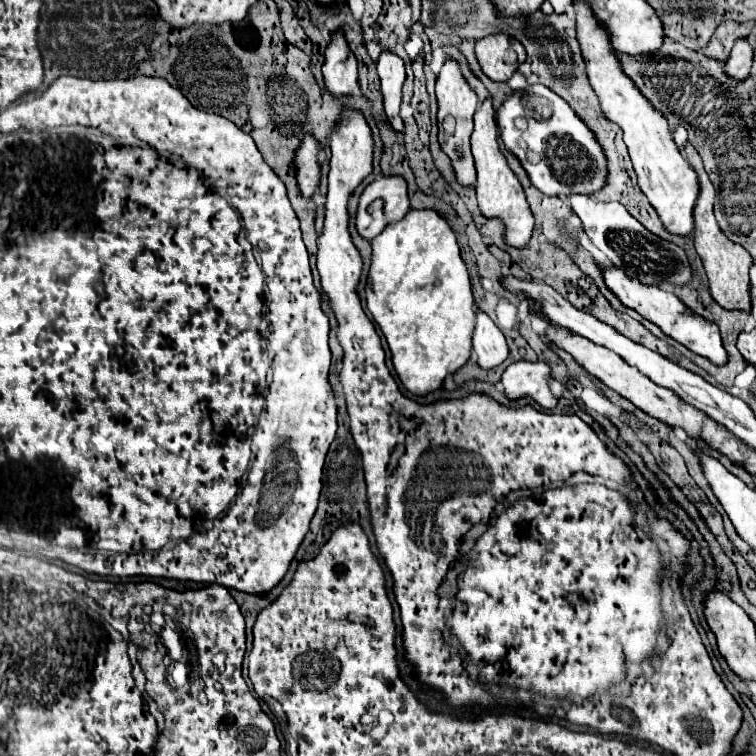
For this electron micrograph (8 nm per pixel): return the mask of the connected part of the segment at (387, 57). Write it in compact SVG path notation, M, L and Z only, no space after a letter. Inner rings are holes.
M383 50L379 60L377 60L377 72L381 78L381 92L385 98L385 114L391 122L391 126L401 132L403 130L403 120L399 118L399 106L401 106L401 96L403 96L403 84L405 84L405 62L399 58L395 52Z

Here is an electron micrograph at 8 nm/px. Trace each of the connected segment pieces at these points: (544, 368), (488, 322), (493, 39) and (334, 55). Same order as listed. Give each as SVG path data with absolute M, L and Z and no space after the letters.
M519 360L509 364L507 370L503 372L501 388L507 392L509 398L529 396L543 408L555 408L559 400L549 388L549 378L551 378L549 364L541 360L537 362Z
M475 306L475 332L473 332L473 352L483 368L495 368L507 358L507 342L503 332L495 322Z
M491 34L477 42L477 60L483 72L497 82L509 80L513 72L525 62L525 48L519 40L507 34Z
M343 28L331 34L331 42L325 50L323 78L325 78L325 86L333 96L345 96L359 90L357 60L345 40Z

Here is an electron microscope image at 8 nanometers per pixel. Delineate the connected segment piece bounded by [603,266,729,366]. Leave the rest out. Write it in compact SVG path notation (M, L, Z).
M603 266L603 276L605 276L605 282L607 286L619 296L619 300L637 310L643 318L651 320L653 324L657 324L667 336L671 336L673 340L677 340L679 344L683 344L685 348L689 348L691 352L699 354L699 356L705 356L709 358L713 364L727 364L729 360L729 354L723 346L723 340L721 340L721 334L719 334L719 328L717 324L711 324L711 320L695 314L691 308L687 308L673 292L665 292L661 290L659 286L647 286L647 284L639 284L637 280L631 280L625 276L623 270L615 268L615 266Z

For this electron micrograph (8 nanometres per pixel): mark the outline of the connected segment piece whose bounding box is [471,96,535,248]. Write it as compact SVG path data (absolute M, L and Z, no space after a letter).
M489 96L479 110L475 112L475 132L471 136L473 144L473 158L475 158L475 168L477 168L477 200L483 216L487 218L501 218L505 222L505 242L511 246L525 246L531 230L535 226L533 212L529 208L529 202L525 198L525 190L515 176L515 172L509 168L507 158L503 156L497 140L497 122L495 122L495 108L493 108L493 98Z

